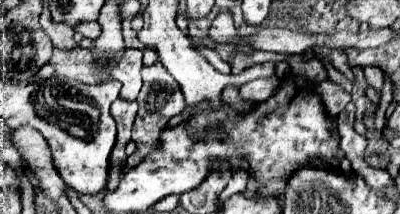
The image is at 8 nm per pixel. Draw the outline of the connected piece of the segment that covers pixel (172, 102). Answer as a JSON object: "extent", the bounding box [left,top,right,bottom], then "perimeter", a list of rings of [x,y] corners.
{"extent":[126,62,185,168],"perimeter":[[[159,62],[143,68],[141,76],[143,76],[143,88],[137,96],[139,110],[137,110],[137,118],[133,126],[133,142],[137,144],[137,150],[127,157],[126,166],[129,168],[139,164],[141,158],[145,158],[155,148],[155,144],[159,142],[159,134],[167,126],[167,122],[185,110],[185,100],[183,100],[183,92],[179,84],[173,80],[173,76],[169,76],[169,72]]]}

